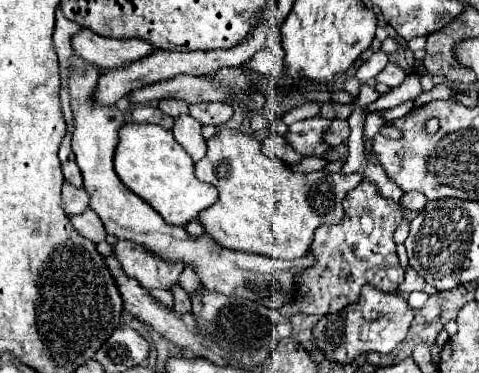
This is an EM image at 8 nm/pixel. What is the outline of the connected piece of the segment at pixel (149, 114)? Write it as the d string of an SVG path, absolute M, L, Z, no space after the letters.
M142 105L142 107L132 109L130 123L154 123L154 125L160 125L164 129L172 129L174 119L170 115L166 115L166 113L162 113L154 105Z

